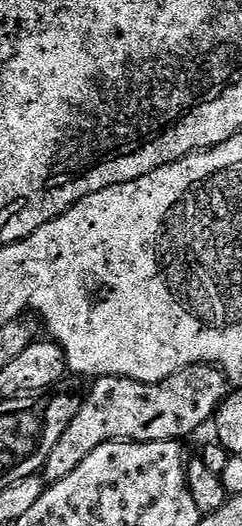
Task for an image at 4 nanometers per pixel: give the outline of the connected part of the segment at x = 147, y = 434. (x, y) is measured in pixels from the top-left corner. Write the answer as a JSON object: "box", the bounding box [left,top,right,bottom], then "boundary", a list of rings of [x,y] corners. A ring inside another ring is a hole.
{"box":[45,365,216,480],"boundary":[[[205,365],[187,367],[159,383],[138,383],[135,379],[118,377],[99,377],[94,383],[91,396],[82,400],[79,412],[65,429],[61,441],[57,441],[57,449],[49,453],[45,468],[48,480],[63,479],[73,473],[73,469],[77,469],[77,465],[81,465],[81,461],[93,453],[93,449],[106,443],[152,443],[166,439],[183,441],[202,423],[210,424],[215,418],[216,411],[207,405],[205,395]]]}

